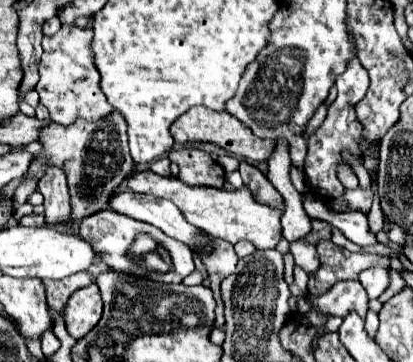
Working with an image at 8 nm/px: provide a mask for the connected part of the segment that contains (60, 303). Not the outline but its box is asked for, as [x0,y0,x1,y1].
[42,271,92,315]

